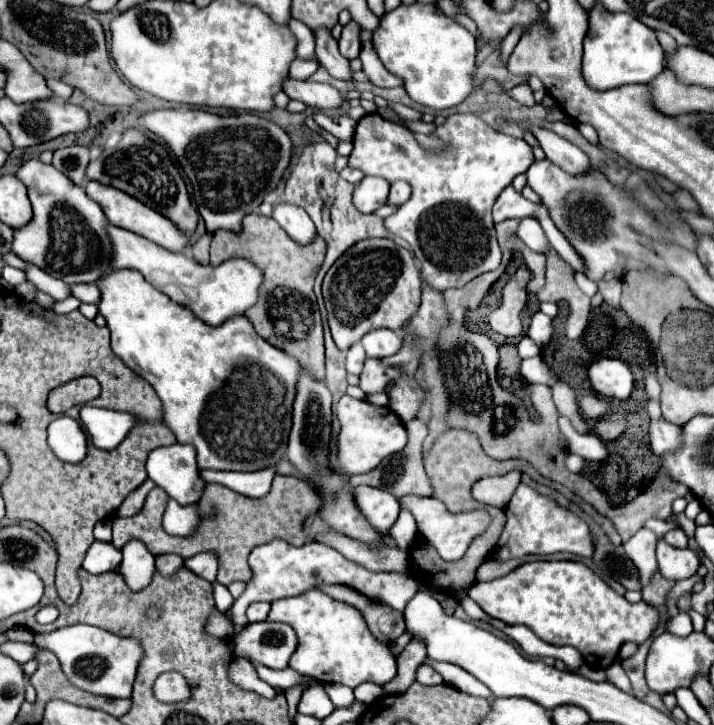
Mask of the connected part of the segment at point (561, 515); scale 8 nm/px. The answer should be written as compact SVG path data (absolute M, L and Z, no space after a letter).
M525 483L517 487L509 505L505 507L505 513L507 513L507 525L493 553L497 559L511 559L529 553L551 555L559 551L581 555L581 557L591 557L593 553L593 541L587 523L581 521L571 511L561 509L553 499L539 495L535 489L527 487Z

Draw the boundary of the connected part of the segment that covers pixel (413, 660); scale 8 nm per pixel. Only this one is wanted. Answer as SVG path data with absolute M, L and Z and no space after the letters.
M411 639L403 653L397 657L397 675L385 685L387 693L403 693L415 681L415 671L427 657L425 643L421 639Z

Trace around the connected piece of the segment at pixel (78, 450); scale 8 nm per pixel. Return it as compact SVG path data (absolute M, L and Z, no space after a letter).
M67 415L57 417L55 421L49 423L47 433L49 433L49 447L53 449L53 453L59 459L77 463L85 457L85 453L87 453L85 433L83 433L81 425L77 421L73 421L71 417L67 417Z

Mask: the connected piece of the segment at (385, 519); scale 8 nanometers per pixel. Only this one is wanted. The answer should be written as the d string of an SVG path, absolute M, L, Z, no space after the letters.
M363 485L353 487L351 495L353 495L359 511L363 513L363 517L367 517L367 521L379 533L389 533L389 529L393 527L393 523L397 521L397 515L399 515L399 501L383 489L363 487Z

